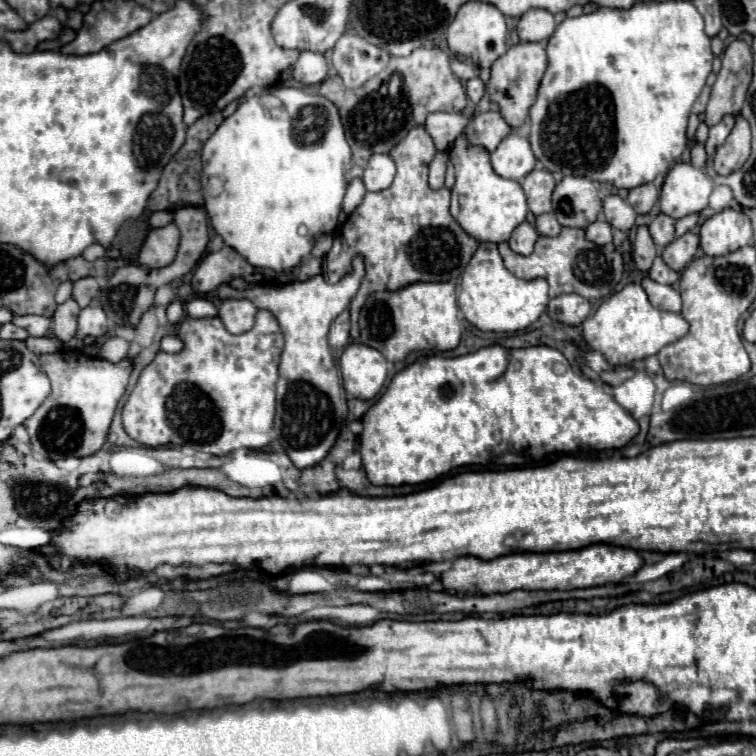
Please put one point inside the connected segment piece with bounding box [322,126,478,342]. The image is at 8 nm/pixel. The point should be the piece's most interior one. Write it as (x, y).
(406, 234)

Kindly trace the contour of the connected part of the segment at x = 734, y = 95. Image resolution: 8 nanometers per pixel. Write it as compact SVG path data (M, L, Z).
M734 40L722 54L722 68L712 86L706 106L706 124L714 126L724 114L738 114L752 80L752 50L746 42Z

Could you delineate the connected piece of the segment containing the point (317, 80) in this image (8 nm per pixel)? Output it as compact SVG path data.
M300 52L300 58L294 64L294 80L306 86L316 86L322 84L328 74L328 66L322 54L316 52Z

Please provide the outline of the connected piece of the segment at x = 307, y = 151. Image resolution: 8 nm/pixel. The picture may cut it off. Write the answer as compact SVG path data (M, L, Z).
M276 88L270 90L262 96L252 96L246 98L238 110L228 116L218 130L210 136L210 140L204 144L202 148L202 164L204 164L204 174L202 174L202 186L206 188L208 178L216 176L222 180L222 192L218 196L206 196L206 212L210 216L210 222L214 226L214 230L222 236L222 240L234 248L236 252L240 252L240 256L244 256L252 266L256 268L270 268L274 272L284 272L284 270L294 270L304 258L308 258L312 254L314 248L314 238L320 238L326 232L332 232L338 226L338 214L342 210L342 198L346 192L346 186L350 182L350 146L344 138L344 130L340 124L340 116L338 110L332 102L328 102L326 98L322 98L320 94L316 94L314 88L308 90L296 90L296 88Z

